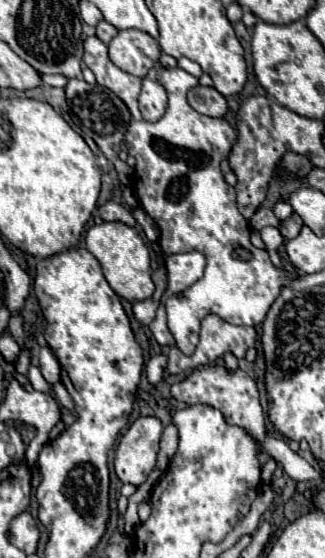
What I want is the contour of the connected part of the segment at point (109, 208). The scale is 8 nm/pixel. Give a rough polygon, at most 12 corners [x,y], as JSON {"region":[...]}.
{"region":[[106,202],[98,214],[106,222],[120,220],[136,226],[136,220],[128,208],[116,202]]}

